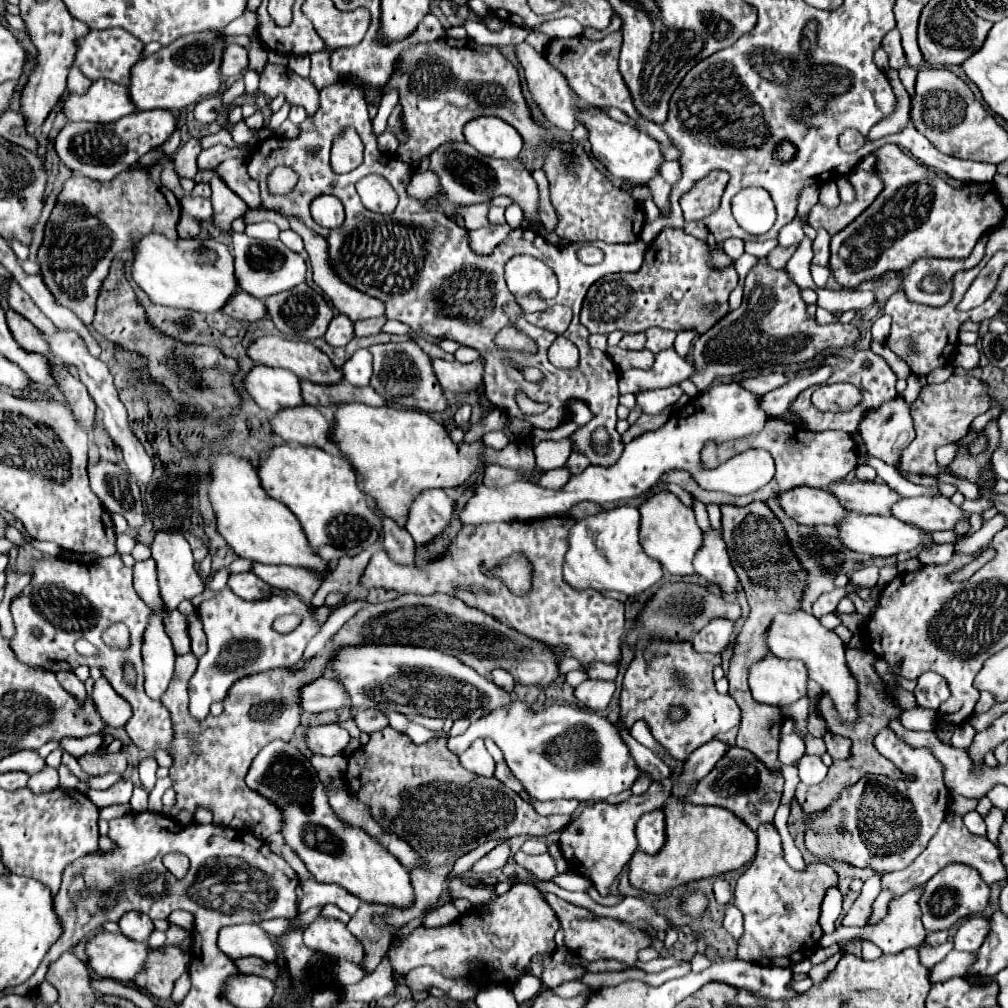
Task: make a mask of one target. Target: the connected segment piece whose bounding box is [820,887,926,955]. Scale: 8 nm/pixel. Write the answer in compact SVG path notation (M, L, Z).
M916 887L908 893L904 893L900 899L892 901L888 905L888 913L884 919L880 919L874 925L864 925L864 927L838 927L832 935L824 935L824 939L820 941L822 947L828 947L832 943L840 943L840 941L870 941L876 947L882 949L882 953L890 955L890 953L900 953L908 947L920 947L924 943L926 937L926 929L922 927L920 921L920 907L918 907L918 899L922 895L924 887Z

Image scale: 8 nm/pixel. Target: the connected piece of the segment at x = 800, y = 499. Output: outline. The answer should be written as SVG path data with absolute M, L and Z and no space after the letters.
M794 487L780 493L778 499L782 511L800 525L836 525L846 515L838 499L824 489Z

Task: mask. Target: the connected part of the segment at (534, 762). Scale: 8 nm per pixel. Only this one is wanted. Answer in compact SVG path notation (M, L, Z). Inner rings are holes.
M516 701L512 707L500 707L500 711L472 721L464 735L448 737L446 743L454 755L460 755L474 739L492 739L502 749L504 761L524 791L538 801L604 801L608 795L630 789L642 775L616 725L598 713L570 705L554 703L544 709L532 709L524 701Z

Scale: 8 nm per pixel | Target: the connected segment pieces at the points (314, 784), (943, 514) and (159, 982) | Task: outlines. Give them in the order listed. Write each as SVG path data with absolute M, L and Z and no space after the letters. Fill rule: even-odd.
M286 741L268 743L254 759L246 785L272 801L282 811L282 837L298 853L310 875L322 883L340 883L346 891L368 903L410 907L414 901L408 869L384 849L384 845L342 821L330 807L324 783L320 781L310 759Z
M916 497L900 499L892 505L892 515L904 523L912 523L922 531L954 529L954 523L962 517L960 507L952 505L948 497Z
M162 945L162 949L152 949L148 953L148 967L132 979L132 983L144 993L152 995L158 1001L166 1001L172 993L174 981L188 971L190 955L182 953L174 945Z

